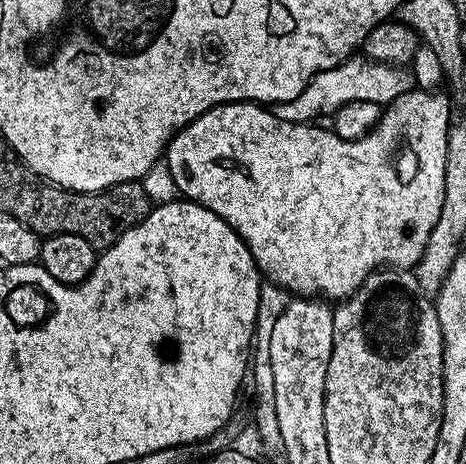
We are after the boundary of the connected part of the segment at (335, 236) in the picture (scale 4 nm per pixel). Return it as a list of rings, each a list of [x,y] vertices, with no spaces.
[[[413,88],[383,107],[380,120],[369,130],[366,136],[358,140],[342,140],[331,130],[323,130],[307,122],[291,122],[280,120],[272,114],[271,109],[254,102],[229,102],[223,106],[215,106],[206,111],[176,133],[168,143],[166,164],[174,176],[177,191],[187,201],[196,202],[200,206],[210,208],[250,248],[257,268],[267,281],[280,285],[292,296],[319,295],[324,300],[343,300],[349,298],[365,280],[381,268],[412,268],[424,254],[427,240],[438,223],[442,212],[443,196],[446,192],[447,144],[450,122],[448,122],[448,102],[440,92]]]

